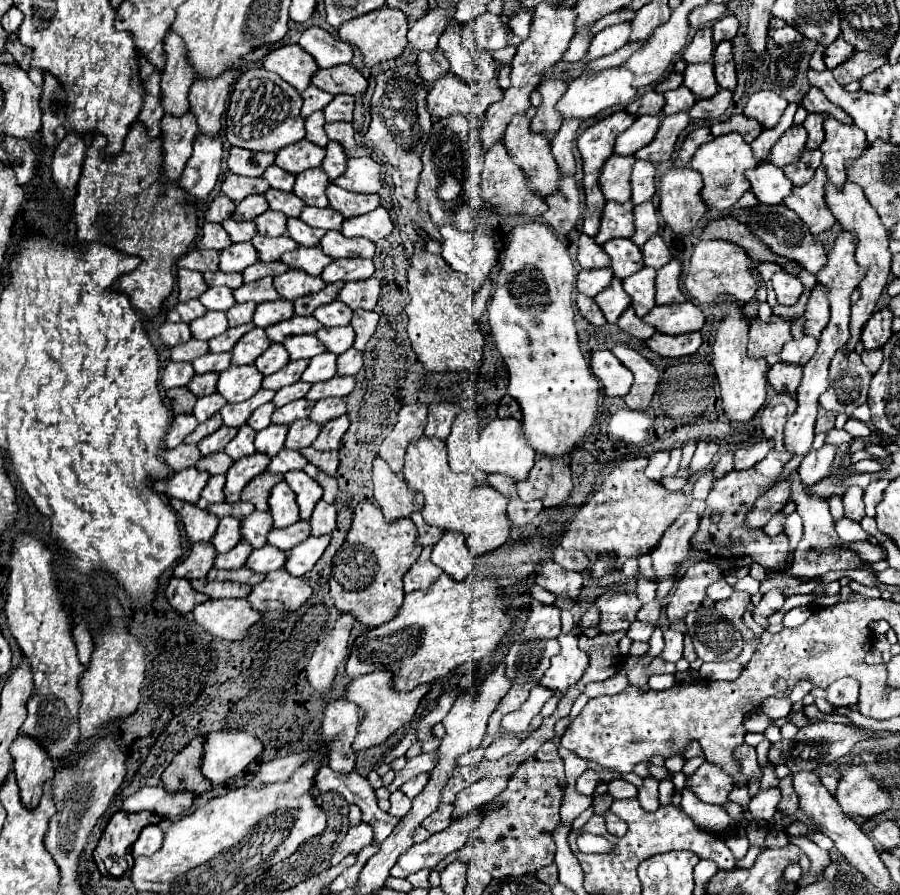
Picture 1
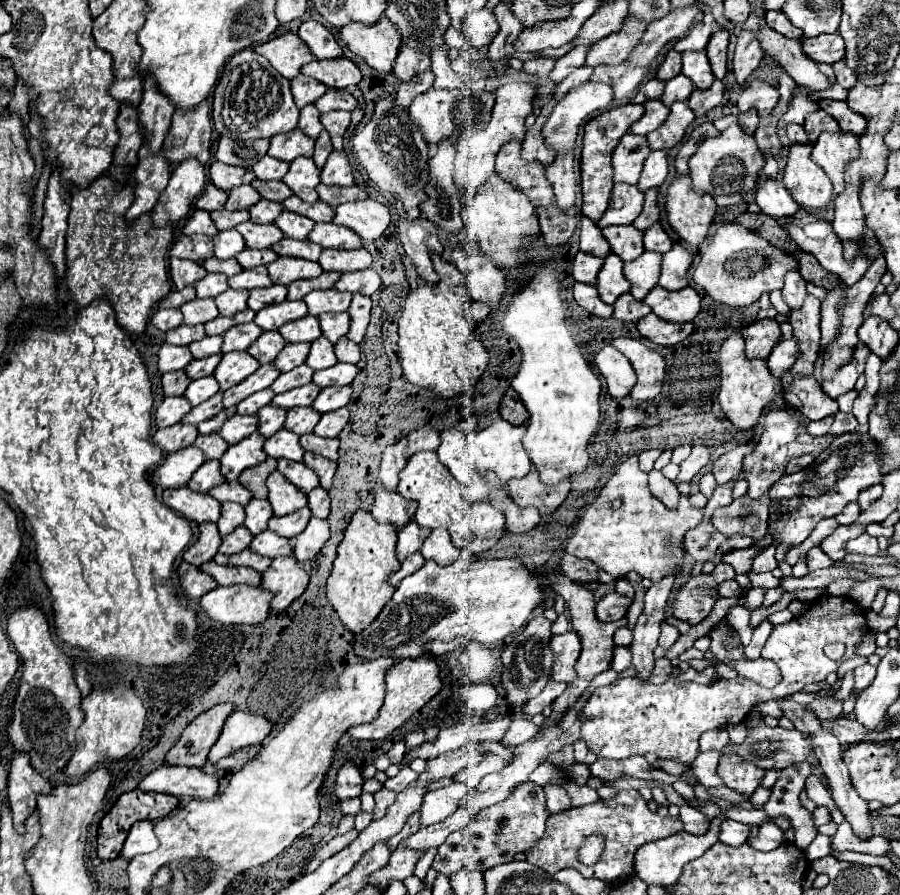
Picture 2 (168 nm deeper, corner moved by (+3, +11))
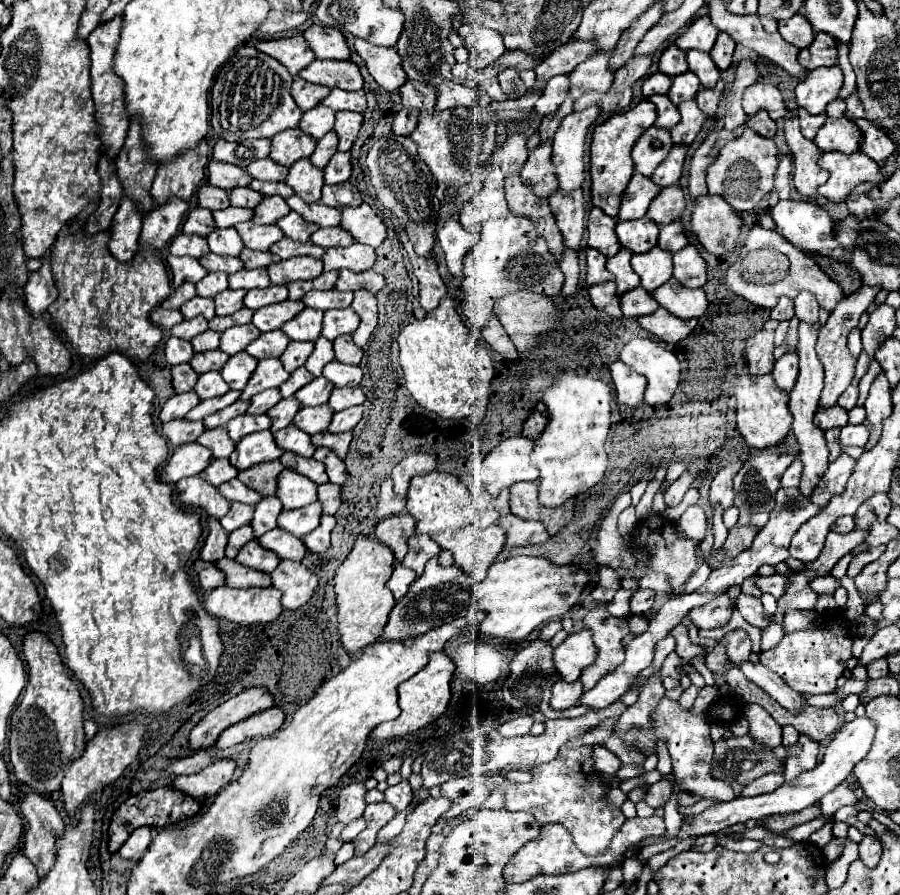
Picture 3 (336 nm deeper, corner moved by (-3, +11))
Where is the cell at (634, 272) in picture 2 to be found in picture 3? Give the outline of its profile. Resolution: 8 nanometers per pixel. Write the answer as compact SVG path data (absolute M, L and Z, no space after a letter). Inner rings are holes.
M654 246L650 252L634 254L632 268L642 278L642 286L652 294L658 286L672 278L672 254L660 246Z

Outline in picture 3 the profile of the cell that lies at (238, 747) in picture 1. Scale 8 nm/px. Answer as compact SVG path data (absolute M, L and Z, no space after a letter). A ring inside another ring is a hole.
M270 708L268 712L258 712L252 718L246 718L234 726L230 726L228 730L224 730L216 742L218 750L230 748L234 744L240 744L244 740L250 738L258 738L258 736L270 736L274 734L286 720L286 714L282 708Z

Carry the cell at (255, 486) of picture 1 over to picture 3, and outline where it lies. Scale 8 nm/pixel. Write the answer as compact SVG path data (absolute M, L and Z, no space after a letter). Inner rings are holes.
M280 460L264 462L260 466L252 466L248 470L238 472L238 480L244 482L248 488L260 492L262 496L274 496L276 494L276 476L284 470Z

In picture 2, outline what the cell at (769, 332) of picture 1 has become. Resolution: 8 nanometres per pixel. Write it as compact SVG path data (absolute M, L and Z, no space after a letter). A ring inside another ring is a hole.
M770 318L752 322L746 334L746 358L768 358L782 336L780 324Z

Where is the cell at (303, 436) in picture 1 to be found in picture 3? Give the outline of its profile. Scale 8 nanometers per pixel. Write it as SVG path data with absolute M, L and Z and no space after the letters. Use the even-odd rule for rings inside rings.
M320 404L320 406L314 406L314 408L302 408L296 418L294 418L294 424L308 432L308 434L318 434L318 432L324 432L328 426L330 426L330 420L332 420L332 410L328 404Z

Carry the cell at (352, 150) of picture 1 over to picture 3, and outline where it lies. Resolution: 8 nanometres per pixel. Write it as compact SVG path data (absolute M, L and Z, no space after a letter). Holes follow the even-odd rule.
M336 112L336 124L334 124L334 132L338 134L340 152L348 152L360 132L364 116L358 112Z

